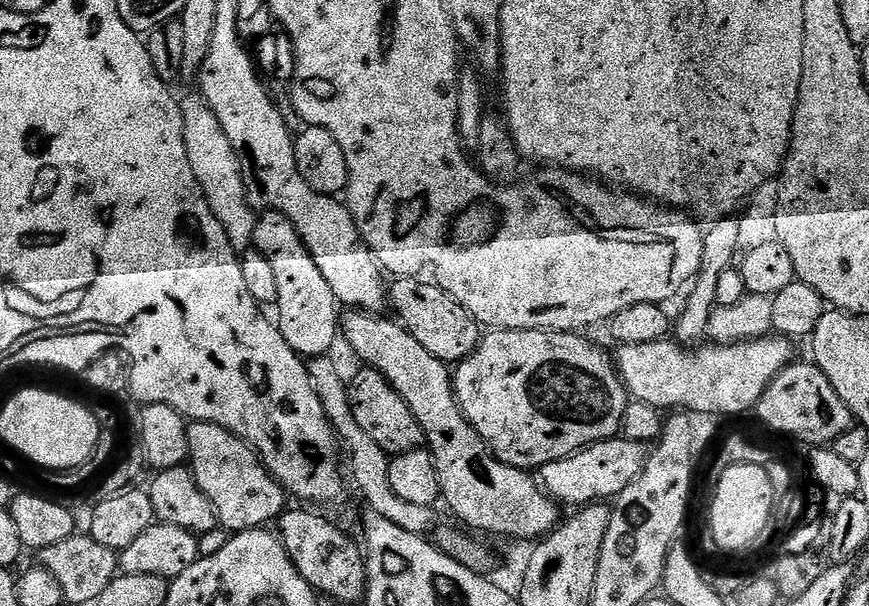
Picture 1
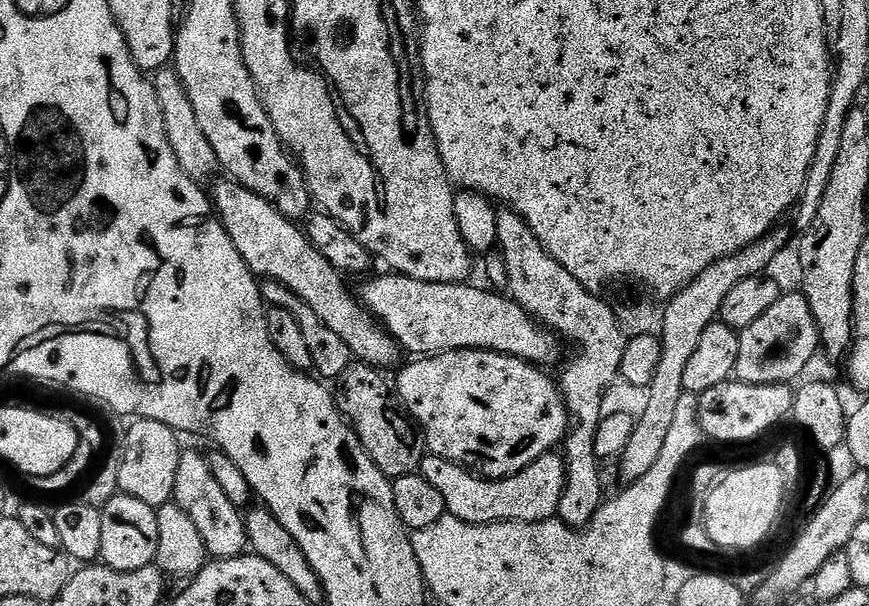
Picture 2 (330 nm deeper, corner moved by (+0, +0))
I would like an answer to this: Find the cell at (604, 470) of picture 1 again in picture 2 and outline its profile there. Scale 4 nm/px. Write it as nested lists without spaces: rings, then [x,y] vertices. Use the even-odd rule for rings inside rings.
[[[428,454],[421,462],[418,474],[442,494],[445,513],[467,524],[537,524],[553,519],[566,486],[564,458],[560,454],[539,456],[518,474],[499,478],[481,478],[463,464]]]

